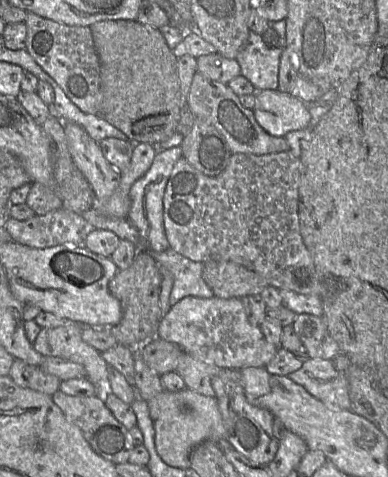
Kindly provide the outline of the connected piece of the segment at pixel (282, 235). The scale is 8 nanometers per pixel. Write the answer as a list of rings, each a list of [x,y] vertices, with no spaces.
[[[280,152],[265,155],[252,155],[243,153],[233,153],[230,156],[226,168],[217,176],[206,176],[191,164],[184,157],[175,163],[168,182],[166,184],[163,196],[163,222],[166,237],[169,241],[170,248],[179,254],[189,258],[192,261],[204,262],[207,260],[223,260],[231,261],[242,265],[261,275],[270,286],[277,289],[287,289],[303,295],[319,296],[321,292],[321,284],[318,279],[313,258],[305,246],[299,224],[299,178],[300,178],[300,160],[294,157],[290,152]]]

